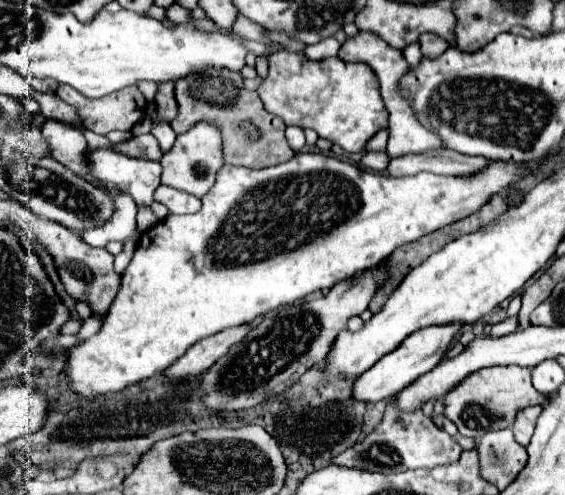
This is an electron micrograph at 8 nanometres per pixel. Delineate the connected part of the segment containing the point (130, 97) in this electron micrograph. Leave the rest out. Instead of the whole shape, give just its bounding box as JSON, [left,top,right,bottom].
[57,83,147,135]

